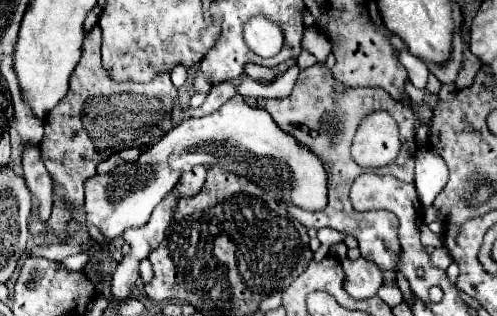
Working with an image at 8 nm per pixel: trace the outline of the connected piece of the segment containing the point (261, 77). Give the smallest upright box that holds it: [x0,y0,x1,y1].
[245,59,297,83]

